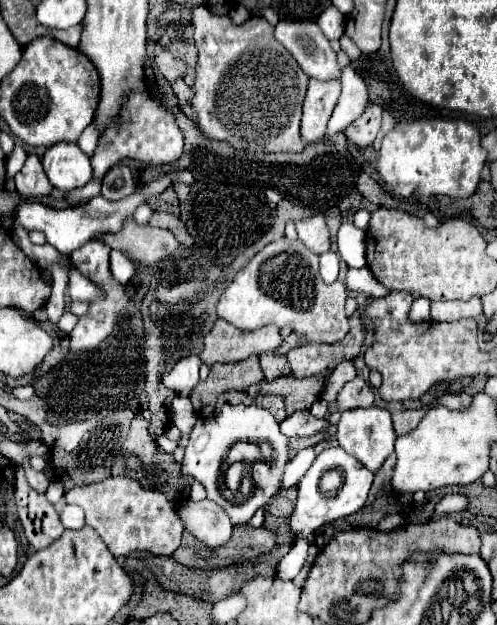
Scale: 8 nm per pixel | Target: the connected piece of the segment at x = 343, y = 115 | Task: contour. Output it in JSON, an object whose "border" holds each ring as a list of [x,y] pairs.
{"border":[[[345,66],[343,76],[341,76],[341,96],[339,102],[333,110],[333,116],[329,120],[327,136],[333,136],[337,132],[345,132],[349,124],[353,124],[367,108],[369,96],[367,96],[367,86],[365,82],[353,72],[353,68]]]}

